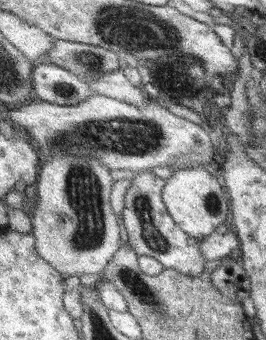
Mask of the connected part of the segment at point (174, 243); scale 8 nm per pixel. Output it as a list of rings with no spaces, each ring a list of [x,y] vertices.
[[[155,171],[136,175],[126,190],[122,221],[128,235],[128,242],[140,256],[157,258],[166,270],[177,270],[189,276],[199,276],[207,267],[207,259],[201,253],[200,239],[191,237],[173,219],[167,210],[163,192],[167,180],[157,176]]]

